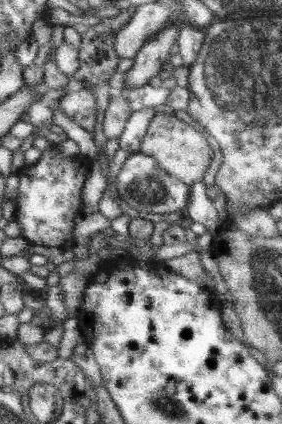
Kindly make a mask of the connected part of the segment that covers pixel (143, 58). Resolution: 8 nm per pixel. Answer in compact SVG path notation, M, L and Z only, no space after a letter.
M169 24L144 43L134 56L134 65L127 71L125 89L143 86L158 74L160 68L165 69L164 66L171 56L169 50L178 39L178 29L176 25Z

